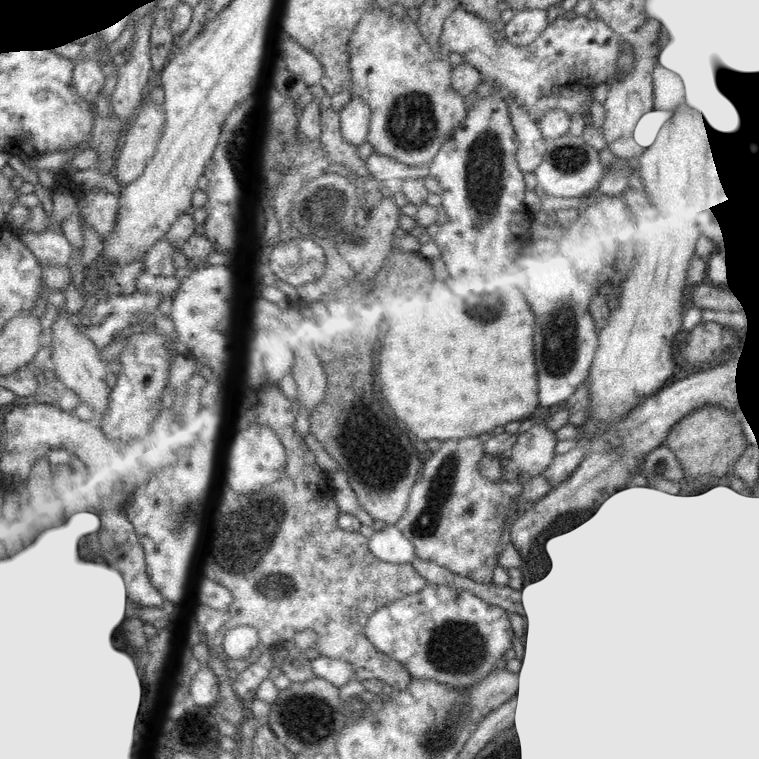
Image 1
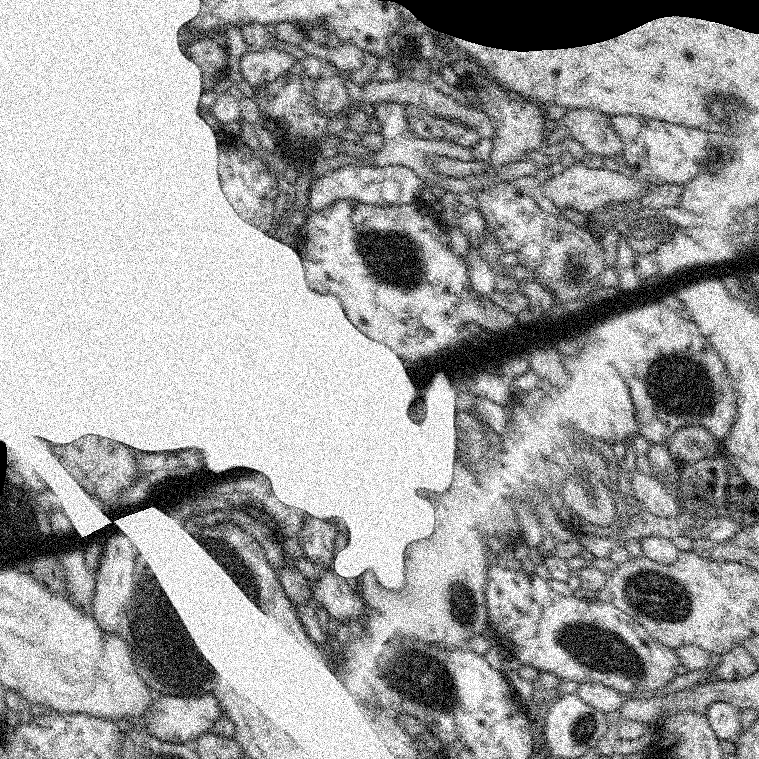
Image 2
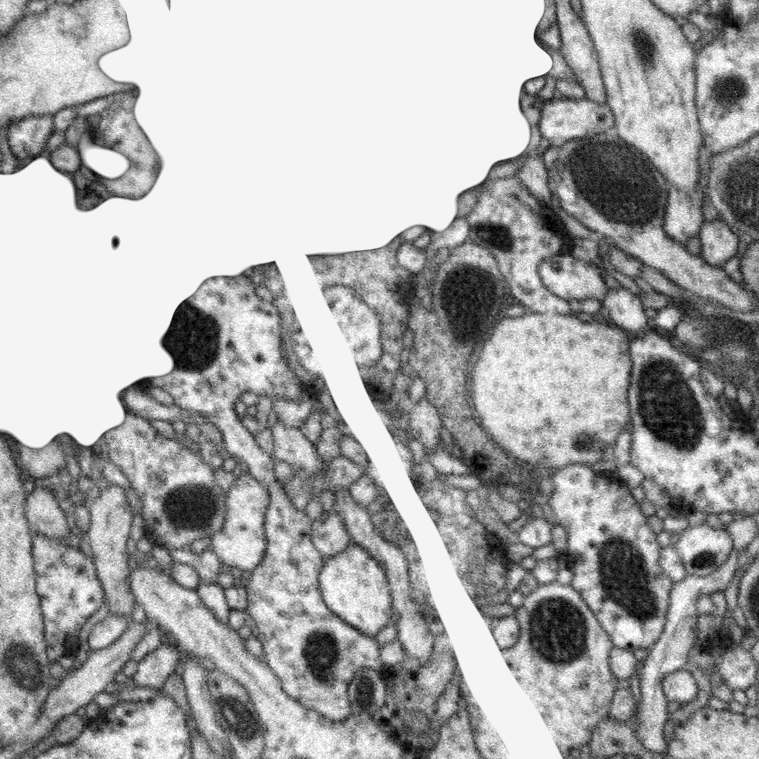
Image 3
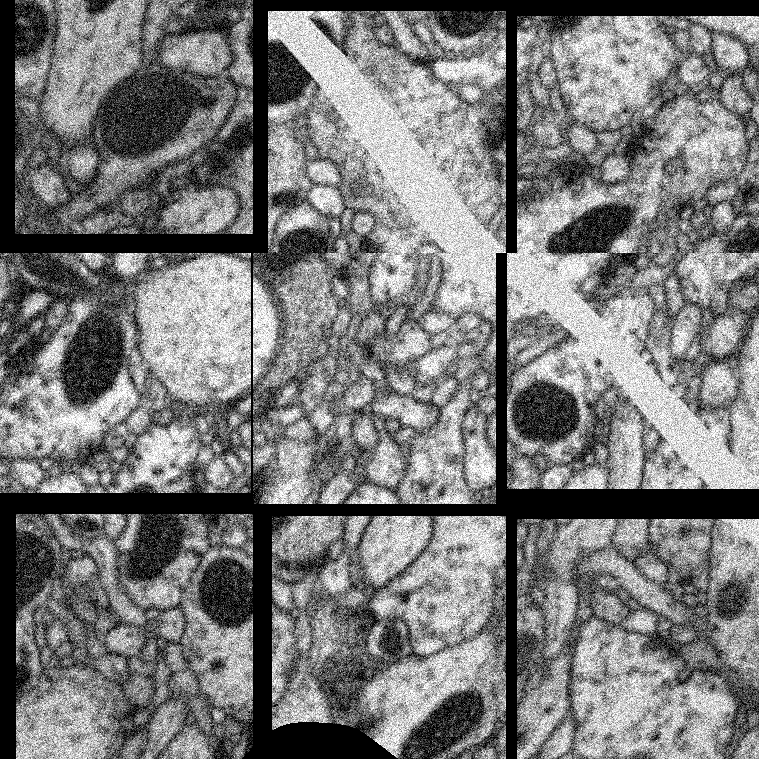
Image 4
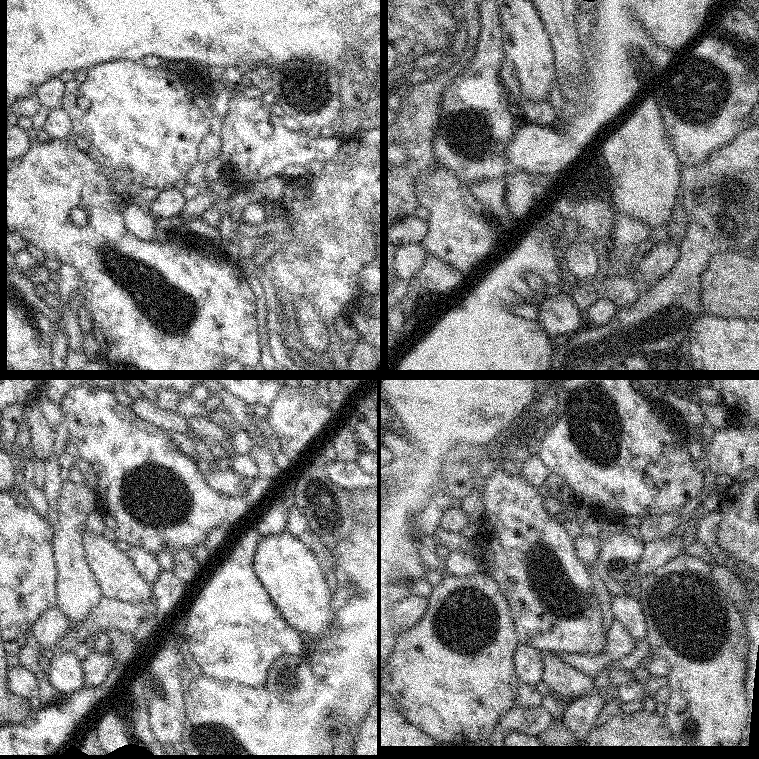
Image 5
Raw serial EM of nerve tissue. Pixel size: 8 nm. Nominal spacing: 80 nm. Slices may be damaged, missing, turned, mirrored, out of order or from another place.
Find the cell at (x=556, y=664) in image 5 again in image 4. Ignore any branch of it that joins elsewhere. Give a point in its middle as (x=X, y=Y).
(x=129, y=640)

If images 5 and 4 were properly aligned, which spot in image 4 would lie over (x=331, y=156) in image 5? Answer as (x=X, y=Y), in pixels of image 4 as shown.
(x=437, y=78)

